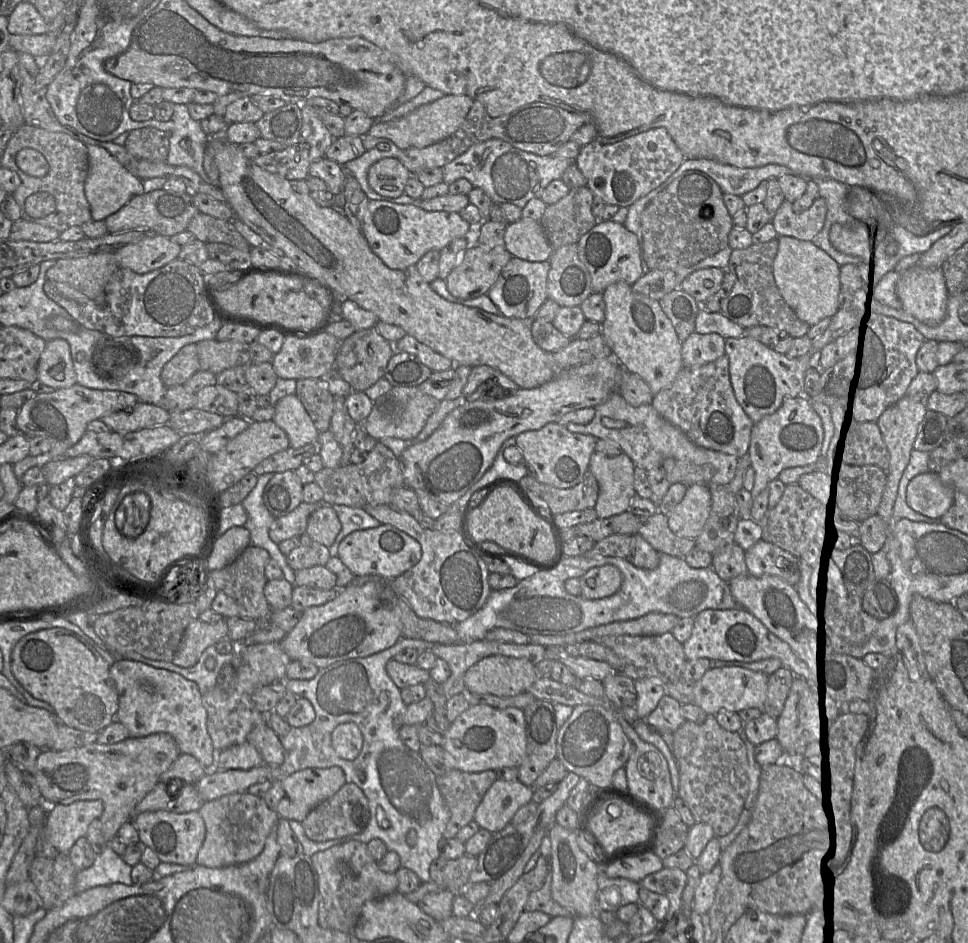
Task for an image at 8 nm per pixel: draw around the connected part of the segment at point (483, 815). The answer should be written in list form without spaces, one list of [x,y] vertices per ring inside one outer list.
[[[497,779],[485,793],[473,820],[491,833],[500,831],[523,805],[531,801],[533,791],[518,779]]]

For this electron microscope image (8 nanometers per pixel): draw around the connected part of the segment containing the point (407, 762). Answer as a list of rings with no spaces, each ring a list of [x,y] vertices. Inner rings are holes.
[[[401,637],[393,646],[367,657],[351,658],[335,662],[318,670],[317,674],[308,680],[285,679],[287,691],[297,697],[308,699],[315,711],[315,719],[312,723],[301,727],[290,727],[286,735],[281,737],[284,749],[284,762],[280,766],[282,779],[299,770],[306,768],[340,767],[346,778],[346,782],[356,784],[368,799],[370,819],[367,827],[358,834],[349,835],[340,839],[332,839],[325,842],[310,840],[303,829],[301,822],[288,820],[292,830],[302,844],[304,854],[311,857],[316,852],[326,850],[332,846],[344,843],[348,840],[357,840],[367,844],[370,840],[378,838],[382,840],[387,849],[396,852],[400,857],[400,865],[414,871],[422,882],[431,881],[429,868],[431,863],[438,859],[439,842],[443,839],[443,832],[450,818],[450,811],[444,802],[436,783],[436,775],[425,764],[419,752],[408,748],[399,737],[400,715],[405,711],[400,689],[395,685],[386,672],[386,663],[393,659],[396,653],[413,648],[419,652],[429,650],[437,643],[430,643],[421,639]],[[345,722],[354,722],[360,729],[363,737],[362,749],[354,760],[346,760],[339,757],[331,743],[331,734],[334,728]],[[409,830],[415,830],[417,841],[409,845],[406,834]]]

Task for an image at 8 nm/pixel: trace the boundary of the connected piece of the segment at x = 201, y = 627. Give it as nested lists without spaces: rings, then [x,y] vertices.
[[[199,618],[193,620],[184,631],[172,663],[183,668],[193,667],[208,647],[227,638],[228,633],[227,619],[215,624],[208,624]]]

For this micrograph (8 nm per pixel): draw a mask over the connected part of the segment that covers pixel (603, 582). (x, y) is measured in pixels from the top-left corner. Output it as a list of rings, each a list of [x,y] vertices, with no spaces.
[[[606,564],[589,569],[580,578],[580,596],[601,599],[616,593],[622,584],[622,574],[614,565]]]

